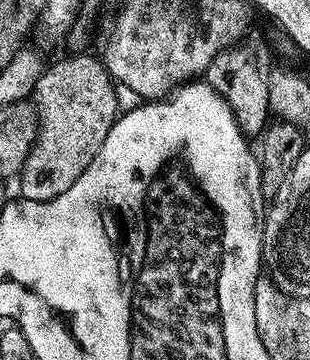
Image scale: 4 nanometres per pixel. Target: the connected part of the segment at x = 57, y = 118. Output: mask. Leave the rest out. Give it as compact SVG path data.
M64 55L61 61L56 61L47 66L44 74L38 79L38 83L32 88L32 95L30 98L31 104L36 104L34 108L34 118L36 121L36 141L32 144L32 149L26 155L24 166L20 168L18 180L20 180L20 197L26 199L34 199L35 201L49 201L58 195L62 195L62 191L66 191L69 187L73 186L74 181L82 175L82 171L86 171L86 167L90 167L90 159L94 159L94 155L98 155L98 147L102 147L102 143L106 143L106 135L110 135L110 127L115 123L118 110L116 107L116 85L114 84L109 72L108 66L103 60L100 61L96 55L85 55L83 57L74 57L71 55Z

